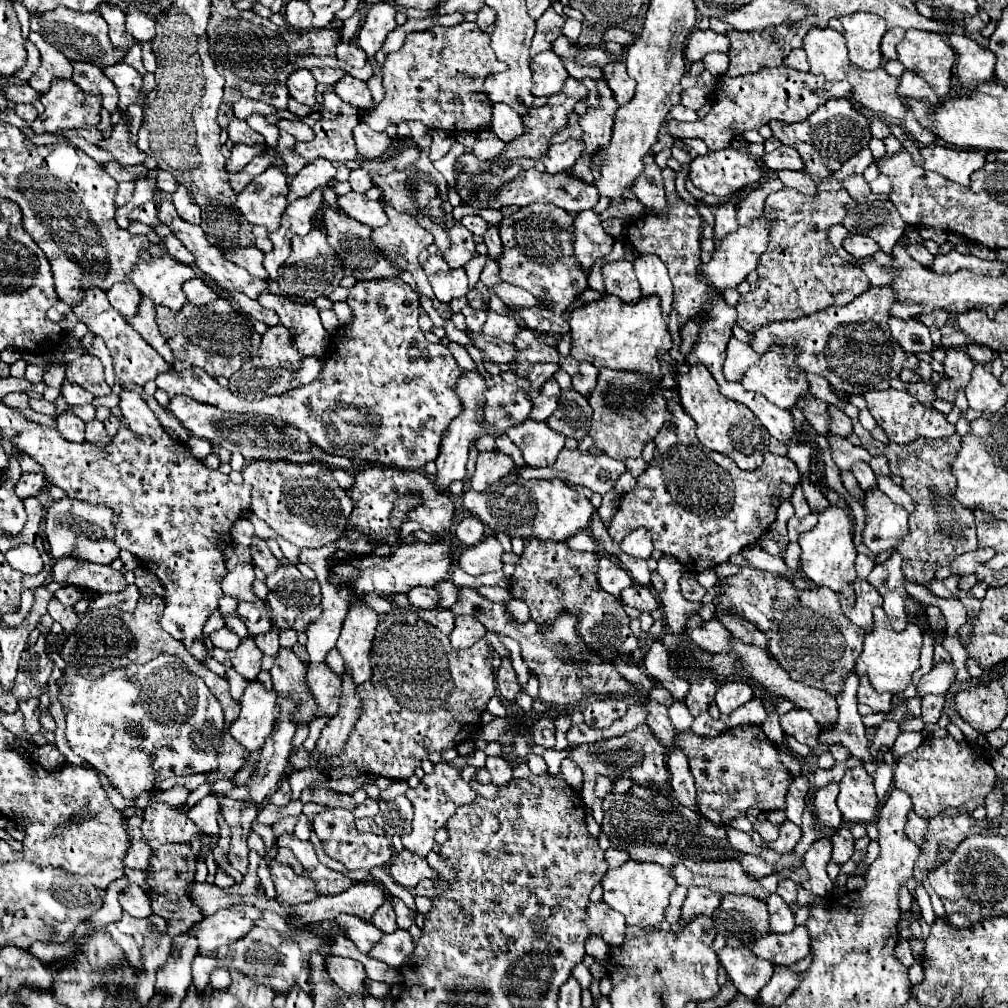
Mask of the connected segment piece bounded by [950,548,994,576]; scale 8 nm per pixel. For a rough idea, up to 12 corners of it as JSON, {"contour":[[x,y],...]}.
{"contour":[[992,548],[964,552],[950,564],[956,576],[972,574],[986,564]]}

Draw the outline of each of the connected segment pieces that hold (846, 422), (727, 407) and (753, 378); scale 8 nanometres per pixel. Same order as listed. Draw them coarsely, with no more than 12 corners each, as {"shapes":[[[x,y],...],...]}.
{"shapes":[[[830,406],[830,432],[842,438],[852,432],[852,420]],[[704,364],[678,374],[706,448],[756,470],[768,430],[718,392]],[[772,346],[740,384],[790,410],[808,390],[792,346]]]}

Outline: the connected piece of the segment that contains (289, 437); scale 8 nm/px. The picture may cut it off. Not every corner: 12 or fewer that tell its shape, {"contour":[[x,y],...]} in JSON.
{"contour":[[188,396],[168,410],[196,438],[246,460],[288,460],[312,440],[280,418]]}

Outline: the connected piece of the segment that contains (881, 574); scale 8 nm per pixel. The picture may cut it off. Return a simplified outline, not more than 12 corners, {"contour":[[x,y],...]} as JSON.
{"contour":[[902,558],[876,564],[866,578],[882,594],[894,630],[908,626]]}

